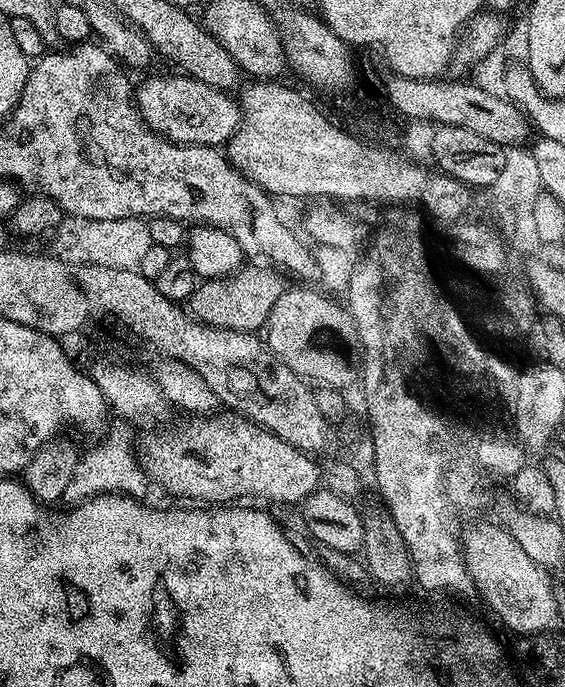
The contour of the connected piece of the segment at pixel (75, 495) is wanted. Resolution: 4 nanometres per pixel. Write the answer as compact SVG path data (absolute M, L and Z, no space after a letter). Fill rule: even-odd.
M113 417L105 436L85 455L77 459L74 475L70 478L62 498L63 505L68 508L83 504L95 496L128 495L132 499L145 499L148 487L147 473L140 462L136 444L137 428L133 421Z

